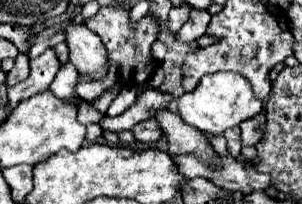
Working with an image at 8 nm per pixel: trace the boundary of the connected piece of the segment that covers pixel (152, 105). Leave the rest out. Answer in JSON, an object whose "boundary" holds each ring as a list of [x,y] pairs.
{"boundary":[[[144,90],[136,102],[126,110],[122,112],[120,116],[116,118],[110,118],[110,116],[104,116],[100,120],[100,128],[102,132],[122,132],[122,130],[130,130],[132,126],[136,126],[138,122],[142,120],[150,120],[154,118],[158,112],[162,110],[168,110],[168,104],[170,104],[172,96],[168,92],[160,92],[160,90]]]}

